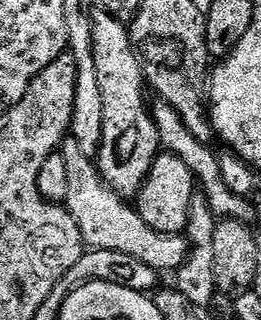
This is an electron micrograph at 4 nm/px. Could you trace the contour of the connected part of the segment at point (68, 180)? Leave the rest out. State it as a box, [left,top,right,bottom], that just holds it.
[60,138,190,273]

